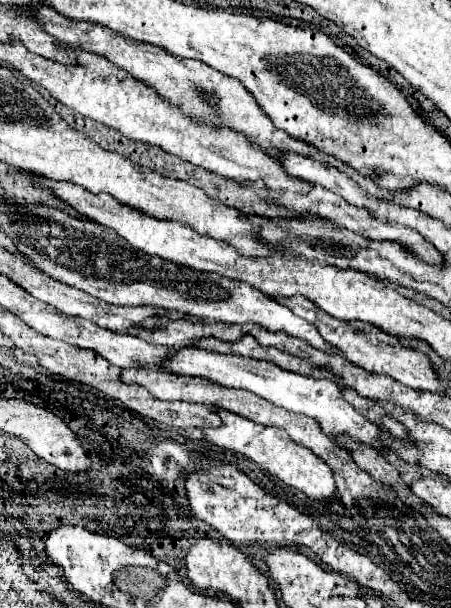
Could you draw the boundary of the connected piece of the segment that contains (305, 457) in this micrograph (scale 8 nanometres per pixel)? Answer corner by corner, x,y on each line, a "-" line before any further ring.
222,410
222,420
224,420
224,424
220,428
204,430
204,438
210,444
244,454
248,460
260,464
270,474
278,476
284,484
302,490
312,500
320,500
320,502
336,500
338,490
336,490
336,480
334,480
332,468
324,460
314,456
314,452
310,452
308,448
290,440
290,436
282,428
260,426
260,424
254,424
254,422
250,422
238,414
226,412
226,410

